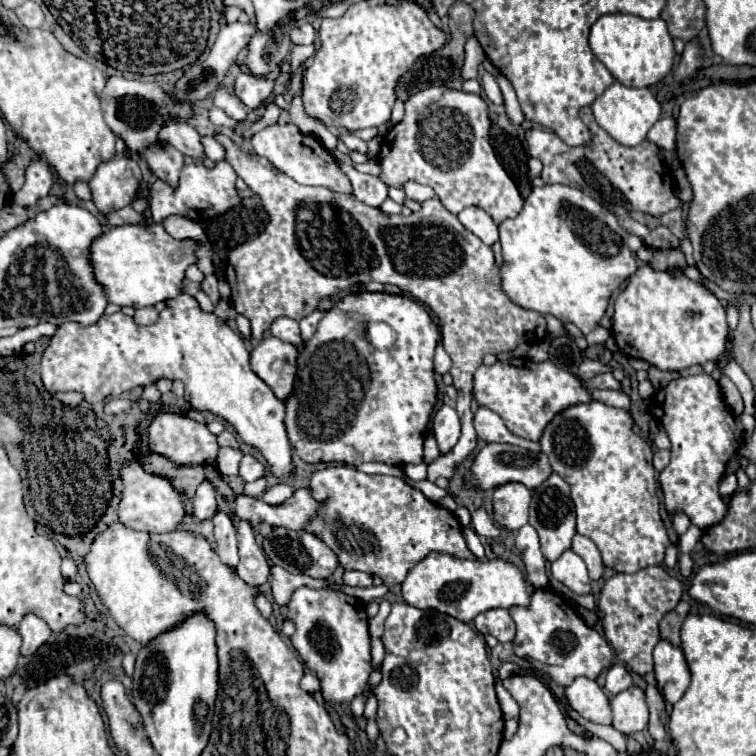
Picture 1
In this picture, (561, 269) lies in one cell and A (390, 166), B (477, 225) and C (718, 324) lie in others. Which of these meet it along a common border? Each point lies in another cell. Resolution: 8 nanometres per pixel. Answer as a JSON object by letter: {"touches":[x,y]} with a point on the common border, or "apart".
{"A":{"touches":[516,215]},"B":{"touches":[498,233]},"C":{"touches":[617,290]}}

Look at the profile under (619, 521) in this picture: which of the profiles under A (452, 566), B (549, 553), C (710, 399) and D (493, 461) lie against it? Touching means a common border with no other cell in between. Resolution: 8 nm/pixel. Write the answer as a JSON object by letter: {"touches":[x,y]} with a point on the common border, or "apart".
{"A":"apart","B":{"touches":[571,497]},"C":{"touches":[658,483]},"D":{"touches":[548,460]}}

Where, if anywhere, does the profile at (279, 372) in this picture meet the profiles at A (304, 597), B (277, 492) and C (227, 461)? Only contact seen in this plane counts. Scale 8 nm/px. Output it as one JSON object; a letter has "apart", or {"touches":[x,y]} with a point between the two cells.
{"A":"apart","B":"apart","C":"apart"}

